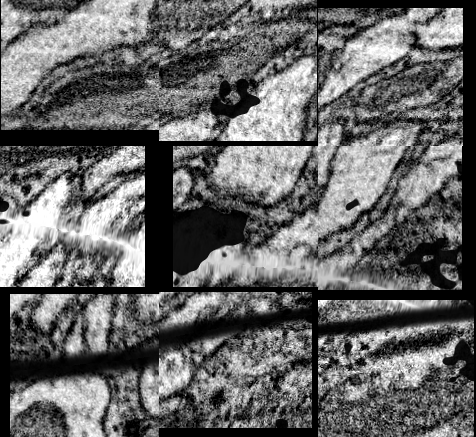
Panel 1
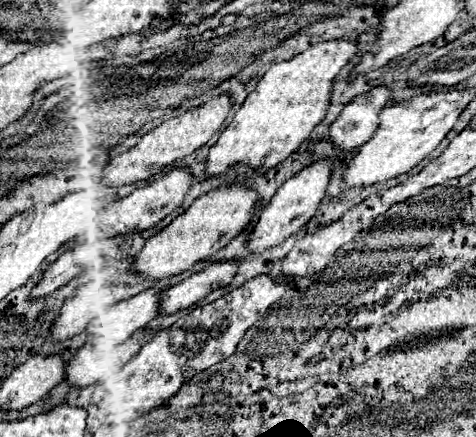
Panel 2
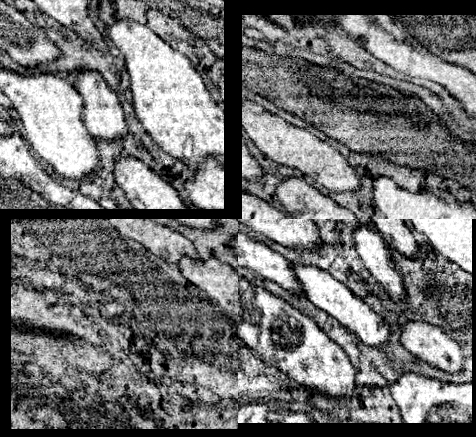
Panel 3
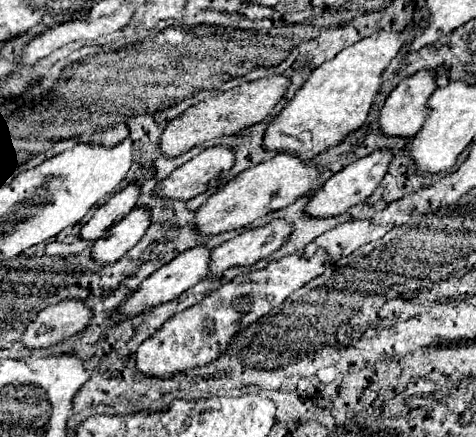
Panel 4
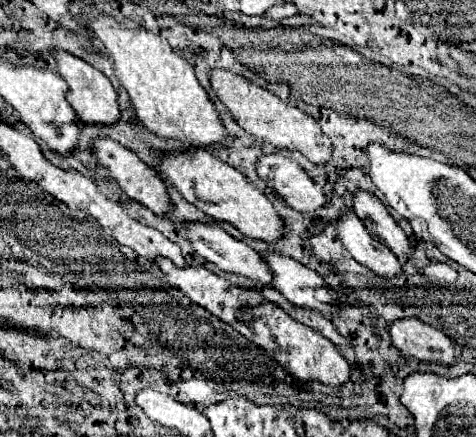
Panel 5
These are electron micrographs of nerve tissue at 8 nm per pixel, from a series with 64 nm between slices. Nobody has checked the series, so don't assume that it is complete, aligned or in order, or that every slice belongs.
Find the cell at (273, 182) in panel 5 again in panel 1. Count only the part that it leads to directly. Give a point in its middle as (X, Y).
(120, 207)

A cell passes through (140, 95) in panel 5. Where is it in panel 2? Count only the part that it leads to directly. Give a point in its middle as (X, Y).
(278, 115)

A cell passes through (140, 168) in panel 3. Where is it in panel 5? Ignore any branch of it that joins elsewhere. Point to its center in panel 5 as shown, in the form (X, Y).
(140, 183)

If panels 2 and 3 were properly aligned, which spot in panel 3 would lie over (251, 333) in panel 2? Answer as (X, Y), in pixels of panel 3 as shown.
(235, 332)

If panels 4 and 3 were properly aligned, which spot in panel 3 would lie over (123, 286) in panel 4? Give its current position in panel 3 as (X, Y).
(364, 295)

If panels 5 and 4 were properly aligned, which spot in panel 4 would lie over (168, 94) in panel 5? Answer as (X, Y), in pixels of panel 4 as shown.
(340, 93)

